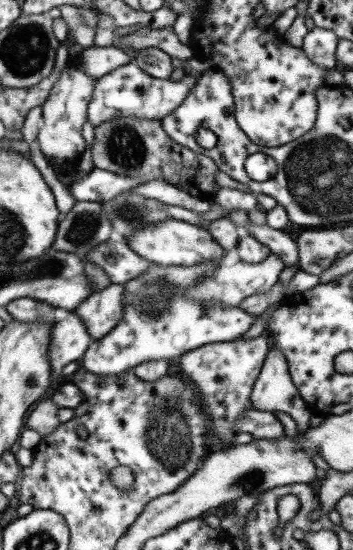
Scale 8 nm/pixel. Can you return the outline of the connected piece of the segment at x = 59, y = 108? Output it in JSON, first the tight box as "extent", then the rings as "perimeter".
{"extent":[37,54,95,172],"perimeter":[[[80,54],[75,59],[69,59],[67,65],[61,70],[58,80],[53,85],[47,97],[47,101],[41,105],[43,110],[43,125],[39,129],[39,135],[37,140],[39,141],[40,149],[46,160],[52,166],[53,169],[59,169],[63,171],[77,172],[79,167],[79,159],[81,159],[81,153],[85,153],[87,141],[83,138],[83,127],[88,119],[88,106],[93,94],[93,88],[95,88],[95,79],[88,76],[79,66],[76,66],[75,60],[79,58]]]}

